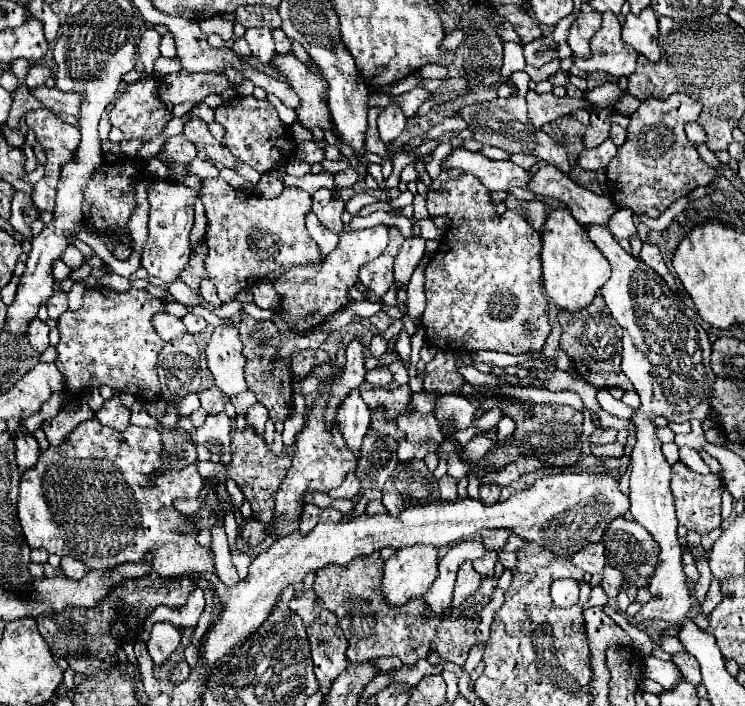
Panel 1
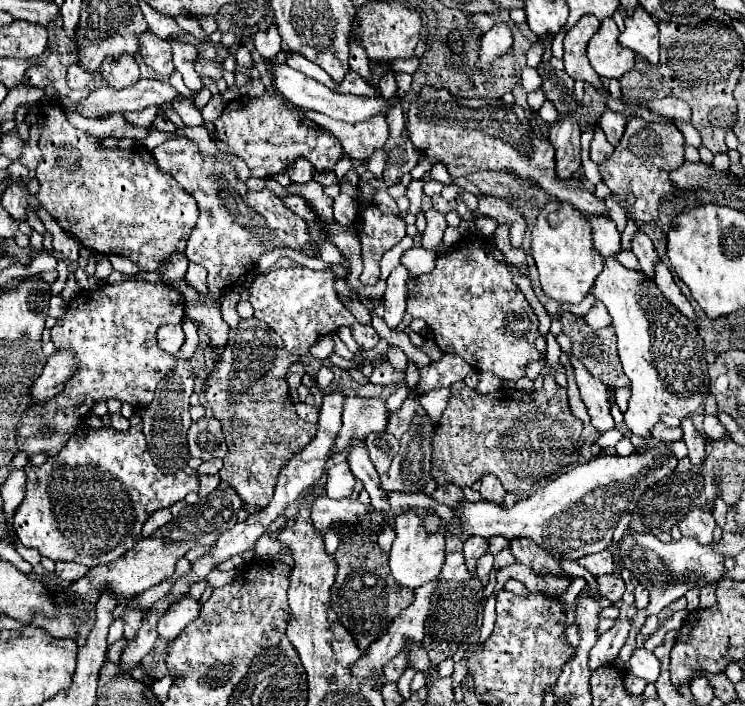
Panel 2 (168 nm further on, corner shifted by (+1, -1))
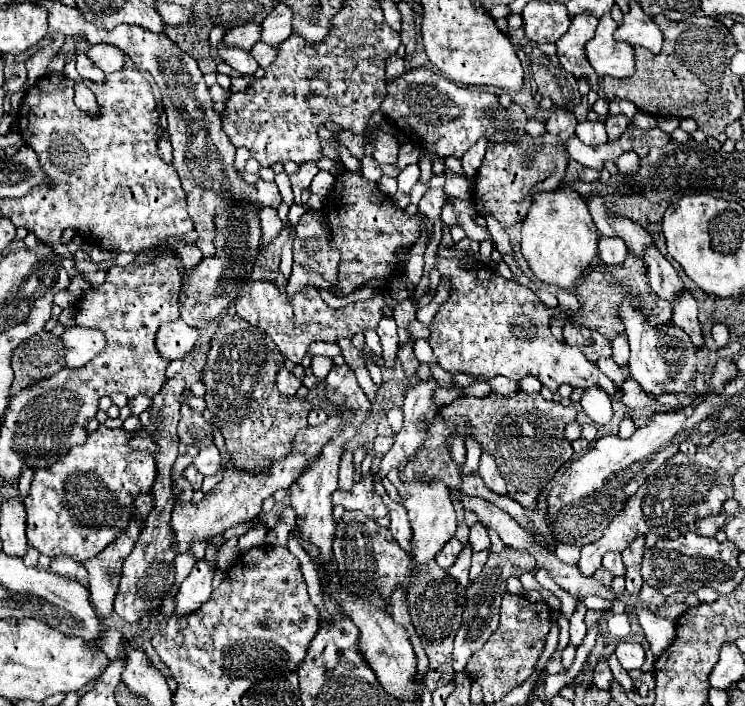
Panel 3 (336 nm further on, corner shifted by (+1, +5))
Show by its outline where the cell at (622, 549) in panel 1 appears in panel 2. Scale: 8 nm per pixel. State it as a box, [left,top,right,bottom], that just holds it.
[619,534,727,663]

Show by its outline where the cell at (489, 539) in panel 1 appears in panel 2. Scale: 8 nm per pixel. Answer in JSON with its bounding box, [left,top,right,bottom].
[463,536,487,574]

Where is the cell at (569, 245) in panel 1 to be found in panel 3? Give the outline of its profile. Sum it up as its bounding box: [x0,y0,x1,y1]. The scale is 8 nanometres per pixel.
[521,186,599,290]

